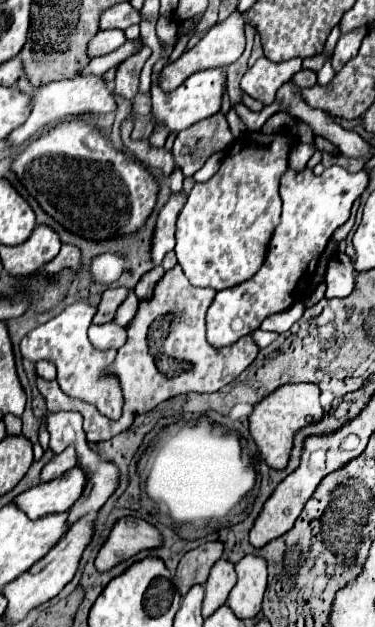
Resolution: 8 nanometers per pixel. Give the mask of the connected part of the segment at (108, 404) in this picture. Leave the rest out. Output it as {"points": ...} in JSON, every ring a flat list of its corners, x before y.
{"points":[[75,302,75,304,67,306,61,314,53,316,49,322,31,330,21,340,19,348,21,348,23,358,27,358,31,362,39,362,41,358,45,358,55,364,57,382,65,394,97,406,109,418,119,418,121,406,123,406,119,381,115,377,104,376,105,368,115,360,117,350,97,350,87,338,87,328,91,326,95,310,97,310,97,306,91,306,85,302]]}

